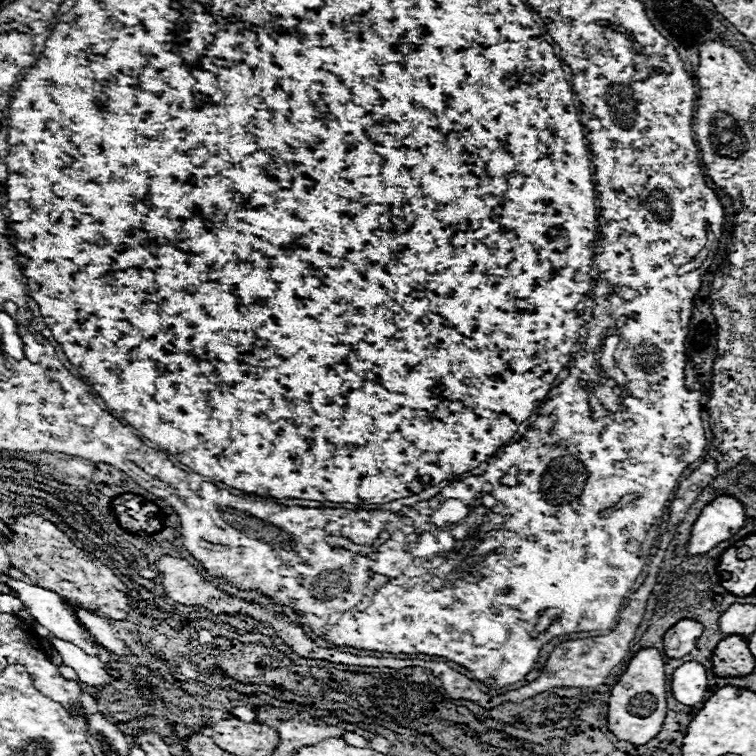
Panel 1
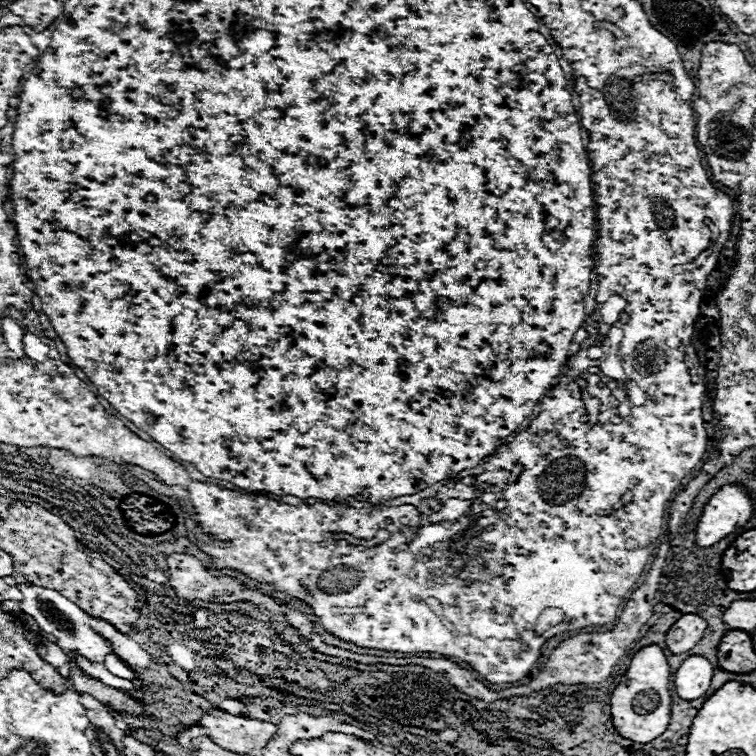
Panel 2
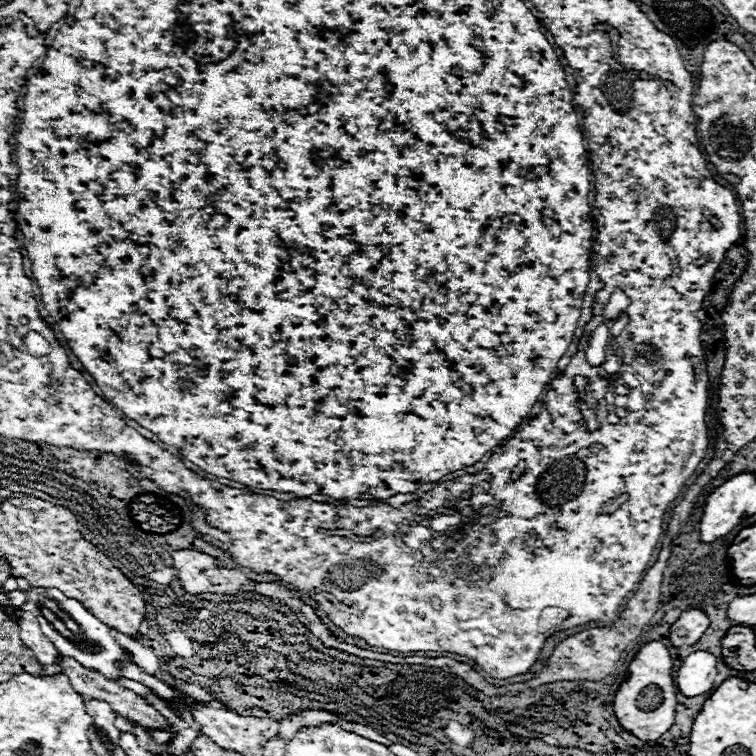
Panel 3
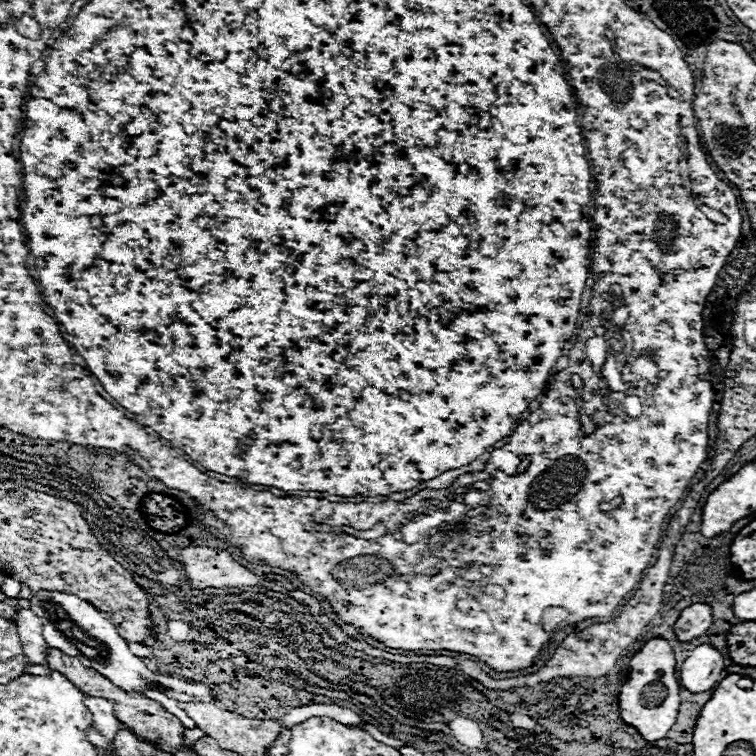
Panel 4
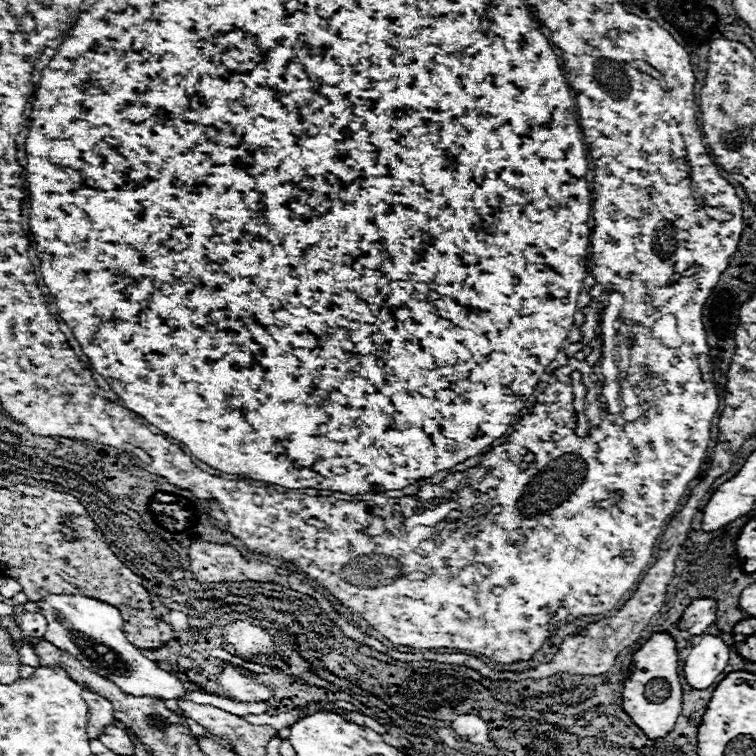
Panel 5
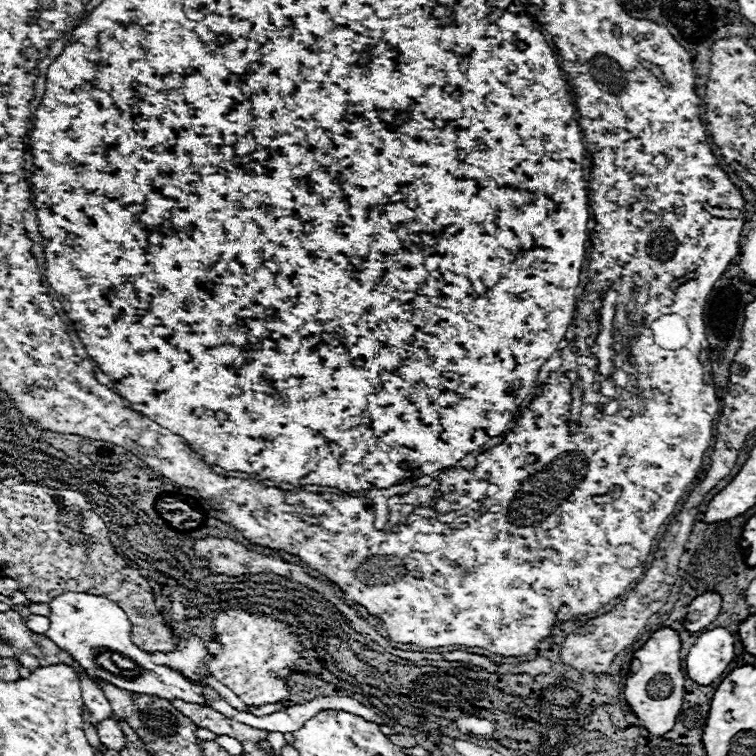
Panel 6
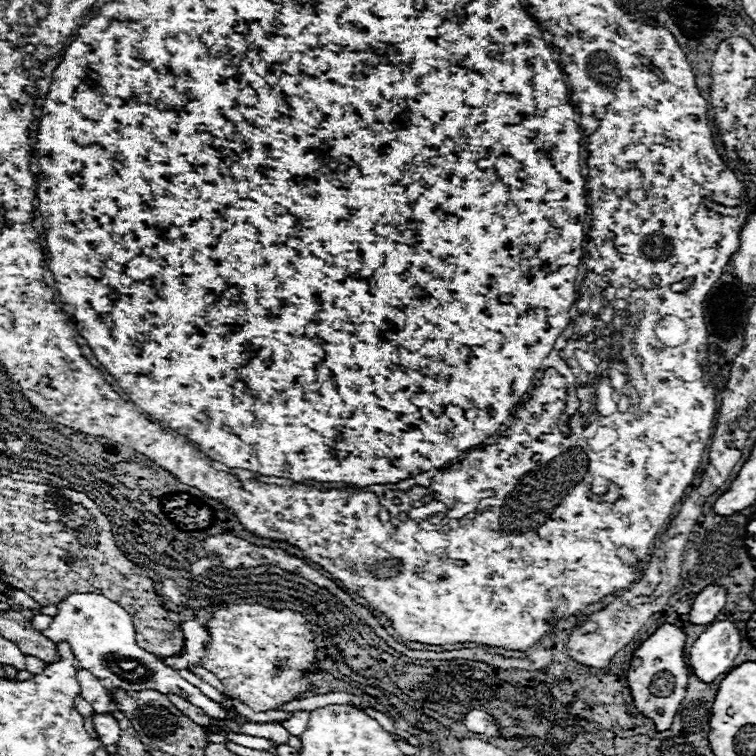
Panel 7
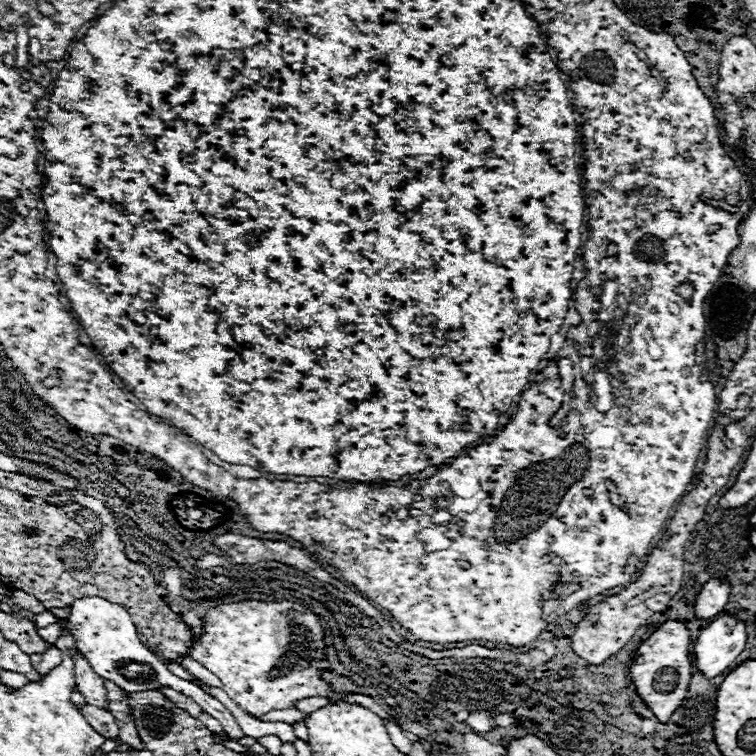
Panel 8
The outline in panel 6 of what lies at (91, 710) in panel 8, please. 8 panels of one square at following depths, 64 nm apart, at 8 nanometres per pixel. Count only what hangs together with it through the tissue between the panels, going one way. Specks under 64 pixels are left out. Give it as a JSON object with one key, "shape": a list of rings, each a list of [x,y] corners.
{"shape":[[[104,720],[102,724],[98,724],[96,726],[96,730],[98,730],[98,736],[100,736],[100,742],[106,746],[106,748],[110,748],[110,750],[122,750],[122,748],[126,748],[126,736],[124,736],[124,732],[120,730],[120,724],[116,722],[116,720]]]}

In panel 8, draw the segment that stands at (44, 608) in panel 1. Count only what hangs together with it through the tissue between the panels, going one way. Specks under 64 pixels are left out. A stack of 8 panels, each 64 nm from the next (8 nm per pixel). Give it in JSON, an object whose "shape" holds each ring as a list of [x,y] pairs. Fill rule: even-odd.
{"shape":[[[88,596],[88,598],[78,598],[68,606],[70,614],[66,616],[66,628],[72,632],[72,638],[76,642],[76,650],[86,656],[86,662],[92,666],[92,670],[102,676],[104,680],[112,680],[126,692],[142,692],[142,690],[160,690],[160,688],[174,688],[176,692],[182,692],[184,696],[192,698],[206,714],[216,718],[222,728],[230,734],[230,738],[240,738],[244,732],[238,728],[234,722],[234,716],[210,694],[206,694],[200,686],[182,680],[174,676],[162,658],[158,658],[154,652],[150,652],[140,640],[138,640],[138,630],[132,622],[132,616],[128,614],[126,608],[120,604],[108,602],[100,596]],[[58,622],[50,624],[48,628],[40,628],[40,630],[38,630],[38,634],[40,634],[44,640],[50,640],[50,644],[54,644],[54,642],[62,636],[62,632],[64,632],[64,626],[60,626]]]}

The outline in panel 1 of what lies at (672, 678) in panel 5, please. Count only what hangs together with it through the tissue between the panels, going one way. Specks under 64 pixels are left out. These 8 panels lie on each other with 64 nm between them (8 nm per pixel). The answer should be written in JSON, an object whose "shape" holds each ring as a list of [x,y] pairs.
{"shape":[[[656,648],[636,652],[626,672],[610,692],[608,700],[608,730],[622,742],[636,746],[648,744],[662,728],[666,718],[666,674],[664,660]]]}

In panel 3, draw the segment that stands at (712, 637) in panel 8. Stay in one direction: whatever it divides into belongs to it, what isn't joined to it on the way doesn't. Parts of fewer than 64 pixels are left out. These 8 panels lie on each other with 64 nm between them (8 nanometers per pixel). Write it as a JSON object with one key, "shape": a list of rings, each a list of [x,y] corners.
{"shape":[[[694,652],[684,658],[680,670],[676,672],[676,686],[686,696],[700,696],[708,692],[714,684],[714,678],[718,674],[716,670],[716,658],[708,652]]]}

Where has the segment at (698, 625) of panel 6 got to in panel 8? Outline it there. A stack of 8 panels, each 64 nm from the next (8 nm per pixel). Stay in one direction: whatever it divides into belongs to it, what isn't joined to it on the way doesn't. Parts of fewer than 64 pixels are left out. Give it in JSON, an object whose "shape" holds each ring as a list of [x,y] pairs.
{"shape":[[[724,580],[706,582],[696,598],[696,606],[694,606],[696,618],[700,618],[700,620],[716,618],[728,604],[728,594],[730,594],[728,582],[724,582]]]}

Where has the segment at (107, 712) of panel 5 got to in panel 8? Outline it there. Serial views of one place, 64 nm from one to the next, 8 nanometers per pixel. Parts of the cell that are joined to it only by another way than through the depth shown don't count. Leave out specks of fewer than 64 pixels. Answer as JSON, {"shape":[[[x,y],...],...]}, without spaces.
{"shape":[[[74,652],[74,662],[76,662],[76,672],[74,674],[76,674],[78,692],[86,698],[86,702],[90,706],[108,708],[104,680],[96,672],[92,672],[90,664],[86,664],[86,660],[80,656],[80,652]]]}

